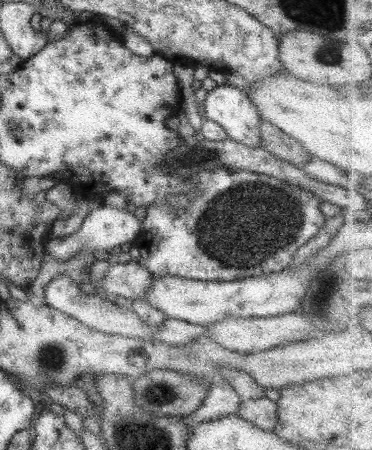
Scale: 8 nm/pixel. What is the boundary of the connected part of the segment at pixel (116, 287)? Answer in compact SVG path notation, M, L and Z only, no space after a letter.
M113 260L103 279L102 288L109 297L124 296L132 301L143 300L154 283L153 274L139 260L129 263Z

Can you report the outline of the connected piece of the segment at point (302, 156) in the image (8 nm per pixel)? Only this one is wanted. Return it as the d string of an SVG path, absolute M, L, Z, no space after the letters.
M264 117L260 119L260 138L264 149L297 167L312 161L312 155L298 140L281 131Z

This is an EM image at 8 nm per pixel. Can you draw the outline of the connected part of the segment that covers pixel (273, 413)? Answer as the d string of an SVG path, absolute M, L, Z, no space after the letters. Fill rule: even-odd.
M266 396L242 400L237 414L254 426L268 432L272 432L276 422L278 422L277 402L268 399Z

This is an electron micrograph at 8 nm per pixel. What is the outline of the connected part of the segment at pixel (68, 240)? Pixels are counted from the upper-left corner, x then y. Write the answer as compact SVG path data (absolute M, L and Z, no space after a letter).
M101 205L96 210L89 212L76 233L55 240L50 239L47 242L47 254L56 258L56 260L70 260L80 252L90 252L92 254L94 251L101 250L110 252L114 247L132 243L140 235L142 224L135 214L128 212L127 209L121 210L120 208L109 208Z

